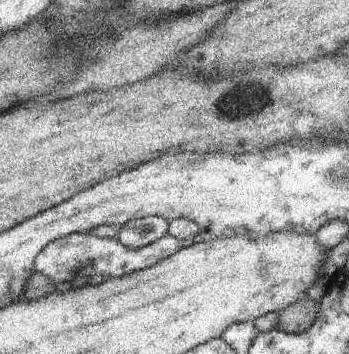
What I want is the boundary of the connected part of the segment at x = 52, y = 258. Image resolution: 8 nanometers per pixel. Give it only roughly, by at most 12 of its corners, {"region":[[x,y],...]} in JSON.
{"region":[[170,232],[137,250],[75,233],[50,242],[35,270],[55,282],[107,280],[155,266],[184,243]]}

